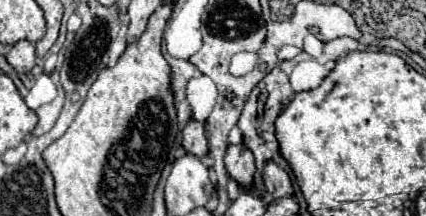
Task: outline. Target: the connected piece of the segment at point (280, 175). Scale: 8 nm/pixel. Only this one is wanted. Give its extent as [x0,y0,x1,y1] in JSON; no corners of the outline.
[262,161,292,199]

